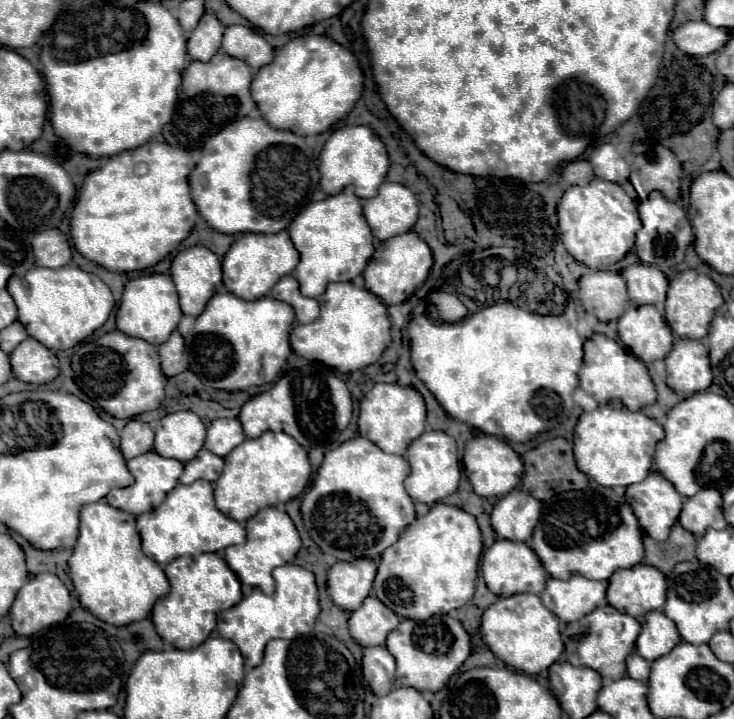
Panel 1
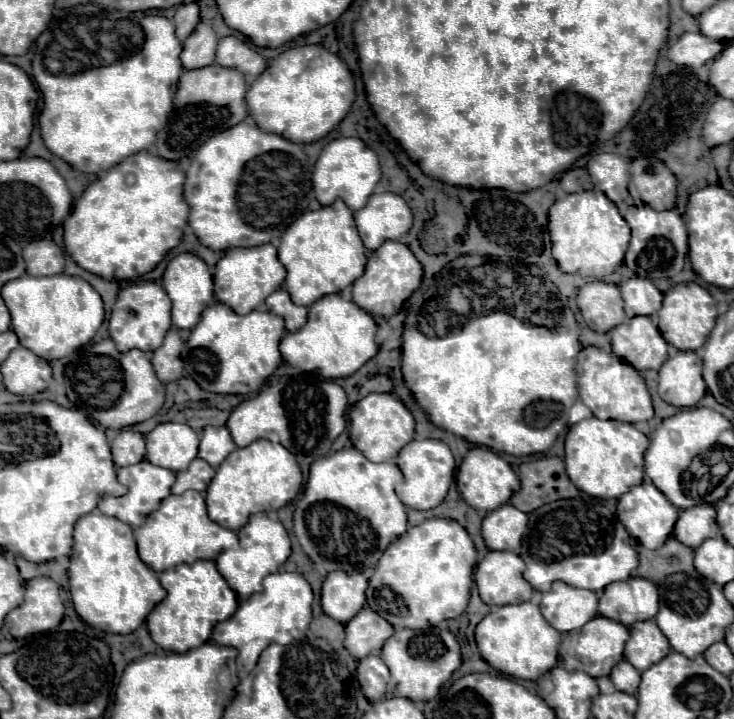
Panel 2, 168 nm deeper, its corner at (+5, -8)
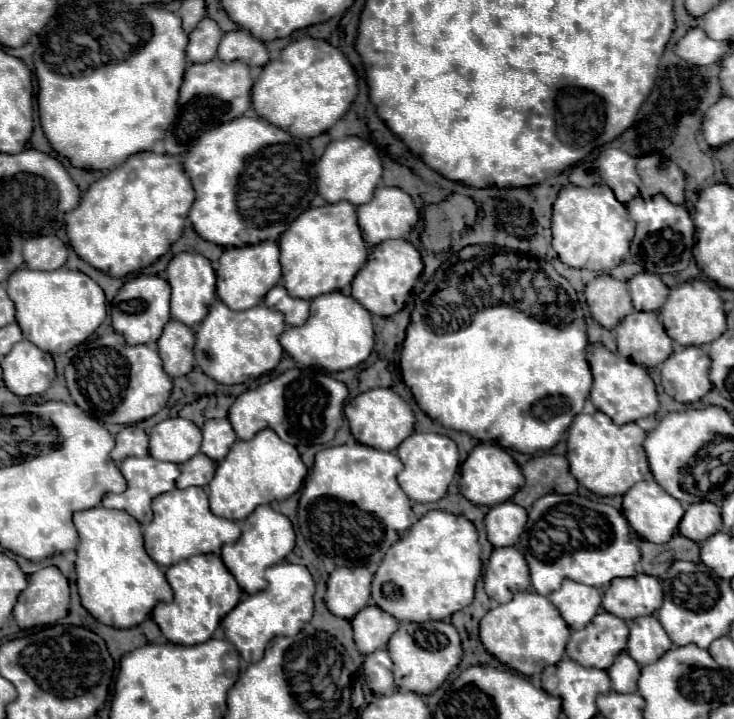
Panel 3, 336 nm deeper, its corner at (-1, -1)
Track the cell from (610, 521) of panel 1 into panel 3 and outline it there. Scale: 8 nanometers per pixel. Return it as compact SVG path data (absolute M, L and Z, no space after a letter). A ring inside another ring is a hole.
M578 493L570 495L561 494L547 494L541 497L532 505L528 510L528 521L526 529L530 530L534 523L540 521L540 519L546 519L546 513L560 505L560 503L571 503L579 505L584 509L591 509L600 511L608 525L610 525L610 531L608 531L608 541L602 541L602 547L598 549L584 549L584 547L574 547L570 543L562 545L562 543L554 543L552 539L544 539L542 535L530 535L526 539L526 545L522 547L522 553L524 557L528 559L530 563L530 573L532 573L532 587L536 593L540 595L550 595L552 591L556 591L564 579L572 579L572 581L578 581L578 583L584 583L584 585L592 585L592 587L598 587L602 589L604 585L608 585L614 577L634 577L636 575L636 563L640 561L640 549L638 545L634 543L632 539L632 533L630 533L630 525L626 521L626 517L614 509L614 507L597 503L584 497L578 496Z

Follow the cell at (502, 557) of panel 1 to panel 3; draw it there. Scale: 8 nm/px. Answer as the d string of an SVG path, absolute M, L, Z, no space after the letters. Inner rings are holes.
M516 547L492 551L484 571L484 589L498 603L508 603L516 593L530 591L528 561L524 561L524 555Z

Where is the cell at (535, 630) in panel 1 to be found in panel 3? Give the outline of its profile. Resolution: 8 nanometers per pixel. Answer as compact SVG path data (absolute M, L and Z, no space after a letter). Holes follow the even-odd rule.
M516 593L510 603L490 609L480 621L480 641L488 653L492 653L500 663L510 669L530 677L542 673L548 665L556 665L562 655L566 641L570 637L568 625L560 617L558 609L550 603L548 597L538 593Z

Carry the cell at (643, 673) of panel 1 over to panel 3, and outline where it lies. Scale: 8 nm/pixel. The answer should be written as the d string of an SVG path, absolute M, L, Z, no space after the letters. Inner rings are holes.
M620 653L614 661L614 665L608 669L608 675L612 679L612 689L618 693L636 693L638 691L638 677L640 677L640 667L628 653Z

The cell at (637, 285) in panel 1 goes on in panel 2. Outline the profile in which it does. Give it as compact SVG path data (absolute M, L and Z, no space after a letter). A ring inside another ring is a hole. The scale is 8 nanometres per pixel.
M630 278L620 284L628 316L652 316L662 306L662 292L648 278Z

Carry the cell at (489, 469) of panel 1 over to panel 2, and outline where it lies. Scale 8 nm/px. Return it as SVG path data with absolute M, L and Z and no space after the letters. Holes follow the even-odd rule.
M474 446L472 450L468 450L468 454L464 456L464 460L458 468L456 484L458 484L458 490L460 490L462 498L466 500L466 504L476 510L484 510L484 512L492 512L494 508L506 504L510 500L510 496L520 490L520 480L514 474L512 466L502 456L498 456L496 452L492 452L486 446Z

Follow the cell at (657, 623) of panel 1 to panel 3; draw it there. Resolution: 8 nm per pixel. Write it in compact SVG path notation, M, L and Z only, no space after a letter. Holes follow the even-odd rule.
M654 615L636 617L630 621L628 653L640 667L658 661L670 647L672 641Z

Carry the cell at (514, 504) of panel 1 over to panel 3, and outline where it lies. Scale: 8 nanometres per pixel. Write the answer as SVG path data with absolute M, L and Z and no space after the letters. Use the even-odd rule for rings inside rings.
M506 501L492 507L484 519L488 541L494 547L508 547L520 541L520 533L528 521L528 513L524 507Z

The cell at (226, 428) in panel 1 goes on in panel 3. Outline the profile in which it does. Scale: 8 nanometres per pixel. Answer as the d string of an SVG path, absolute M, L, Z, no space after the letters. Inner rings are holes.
M208 419L202 427L202 453L214 461L222 461L236 441L236 433L228 419Z

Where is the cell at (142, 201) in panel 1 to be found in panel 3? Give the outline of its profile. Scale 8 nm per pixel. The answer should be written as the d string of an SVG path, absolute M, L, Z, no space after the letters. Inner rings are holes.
M136 153L82 195L80 205L64 217L68 244L80 259L112 275L126 277L162 257L180 239L196 193L182 163L172 155Z

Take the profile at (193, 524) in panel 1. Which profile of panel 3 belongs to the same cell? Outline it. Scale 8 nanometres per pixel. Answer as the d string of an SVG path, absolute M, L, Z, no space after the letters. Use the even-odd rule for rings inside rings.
M204 487L172 489L152 501L154 519L144 529L146 553L162 567L176 565L192 555L220 553L222 545L234 543L240 537L240 529L234 521L216 517L208 507L208 493Z

